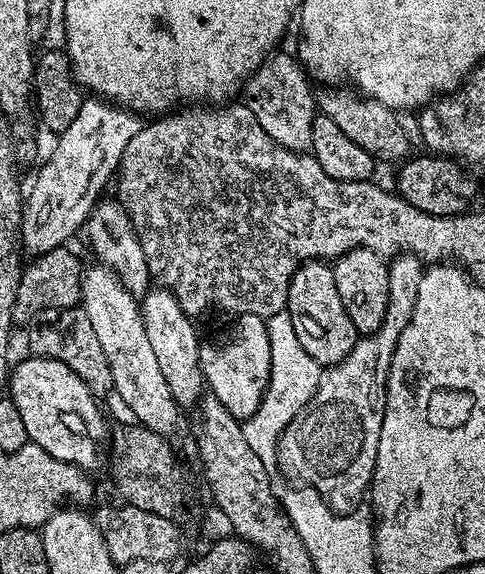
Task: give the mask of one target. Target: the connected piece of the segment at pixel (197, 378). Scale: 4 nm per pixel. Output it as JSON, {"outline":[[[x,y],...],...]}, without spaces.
{"outline":[[[154,285],[141,296],[142,320],[148,333],[148,342],[156,352],[156,361],[160,361],[160,370],[164,373],[164,381],[168,381],[168,389],[178,402],[179,408],[193,408],[204,394],[204,380],[201,366],[198,363],[200,335],[194,328],[195,320],[180,309],[176,297],[165,287]]]}

